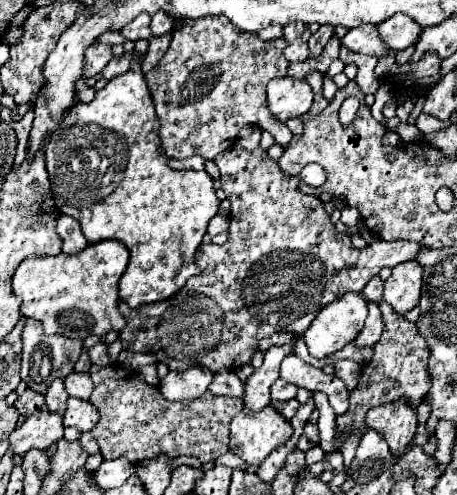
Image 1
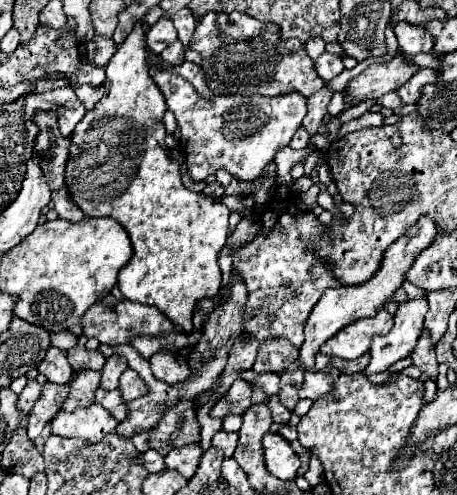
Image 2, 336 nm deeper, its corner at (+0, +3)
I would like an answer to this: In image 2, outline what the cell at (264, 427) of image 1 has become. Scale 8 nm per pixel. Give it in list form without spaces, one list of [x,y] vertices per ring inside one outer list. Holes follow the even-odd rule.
[[[265,433],[263,437],[263,453],[267,471],[279,479],[295,479],[295,473],[301,465],[297,453],[279,433]]]

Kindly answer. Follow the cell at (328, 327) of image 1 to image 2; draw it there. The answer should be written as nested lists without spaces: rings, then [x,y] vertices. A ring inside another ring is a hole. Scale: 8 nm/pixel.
[[[379,309],[371,317],[363,317],[345,325],[339,333],[335,333],[335,337],[331,337],[327,343],[321,345],[321,353],[341,359],[361,357],[365,351],[369,351],[371,337],[375,333],[379,335],[389,333],[391,325],[393,325],[393,317],[385,309]]]

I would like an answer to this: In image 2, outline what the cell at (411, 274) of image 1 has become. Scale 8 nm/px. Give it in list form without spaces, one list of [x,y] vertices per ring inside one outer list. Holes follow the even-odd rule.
[[[415,297],[397,305],[393,329],[387,335],[375,335],[371,341],[371,361],[367,373],[381,373],[395,361],[405,359],[415,349],[423,331],[423,317],[427,313],[427,299]]]

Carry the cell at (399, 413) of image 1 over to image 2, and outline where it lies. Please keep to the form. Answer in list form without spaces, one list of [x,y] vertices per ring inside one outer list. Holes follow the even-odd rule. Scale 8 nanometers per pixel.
[[[423,333],[417,341],[417,347],[413,349],[413,353],[409,355],[409,359],[413,361],[413,365],[417,365],[421,369],[421,373],[429,375],[431,379],[437,377],[437,359],[435,359],[435,351],[431,341],[427,341],[427,333]]]

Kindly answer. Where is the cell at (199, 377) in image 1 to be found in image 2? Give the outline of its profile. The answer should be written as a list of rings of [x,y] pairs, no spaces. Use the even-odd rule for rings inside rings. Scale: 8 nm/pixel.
[[[167,351],[155,353],[149,359],[149,363],[151,363],[151,371],[153,371],[155,379],[159,379],[163,383],[169,383],[169,385],[181,383],[181,381],[185,381],[193,375],[193,369],[189,367],[187,361],[179,359],[177,355],[171,355]]]

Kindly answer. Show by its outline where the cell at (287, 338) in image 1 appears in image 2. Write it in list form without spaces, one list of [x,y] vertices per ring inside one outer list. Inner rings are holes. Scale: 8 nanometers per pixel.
[[[267,339],[259,347],[257,361],[255,361],[253,369],[257,373],[265,373],[265,371],[283,373],[295,363],[297,355],[299,355],[299,349],[295,345],[291,345],[289,341],[285,341],[285,339]]]

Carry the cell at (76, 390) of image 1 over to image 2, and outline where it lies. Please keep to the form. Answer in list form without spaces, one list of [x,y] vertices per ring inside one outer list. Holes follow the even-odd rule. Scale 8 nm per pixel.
[[[111,355],[111,357],[105,361],[103,369],[101,369],[101,387],[103,387],[105,391],[117,389],[117,381],[119,381],[119,377],[121,377],[121,373],[123,373],[125,369],[127,369],[125,357],[121,357],[121,355]]]

